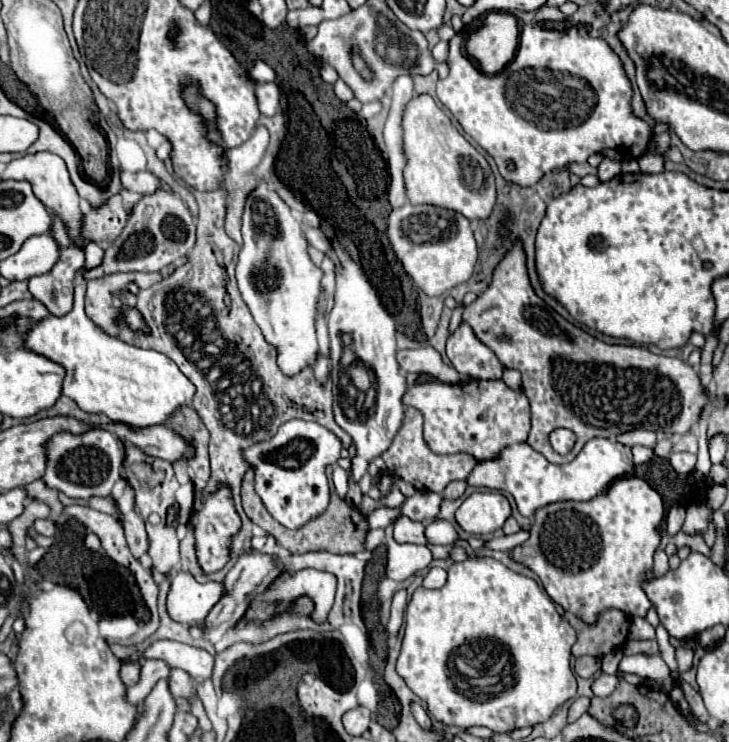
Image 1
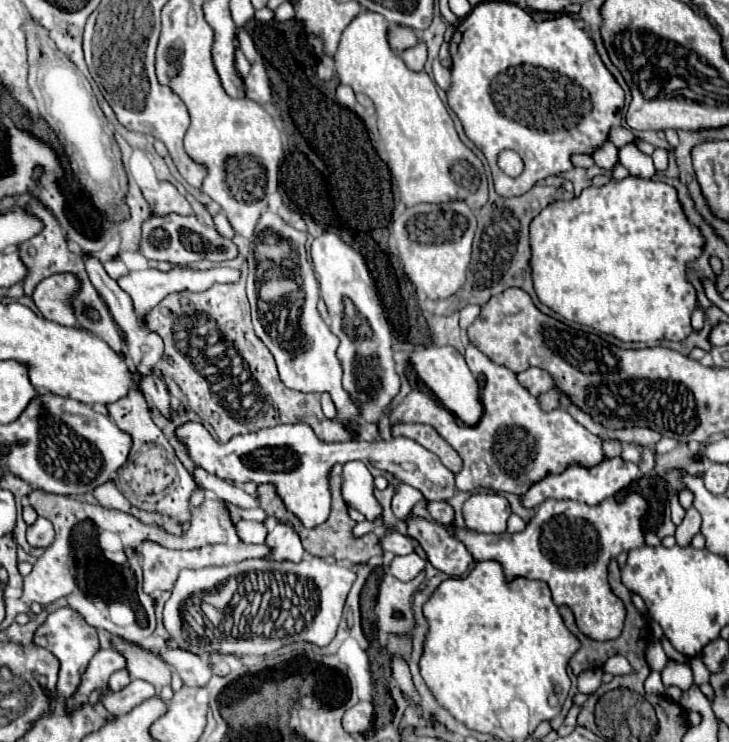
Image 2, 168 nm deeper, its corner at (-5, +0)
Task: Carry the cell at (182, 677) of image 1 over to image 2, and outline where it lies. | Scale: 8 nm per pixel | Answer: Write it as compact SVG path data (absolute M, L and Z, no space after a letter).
M123 640L113 644L113 646L119 648L119 652L123 652L123 656L127 656L127 670L133 678L147 680L157 690L171 684L171 668L161 658L157 658L155 654L139 648L137 644L123 642Z

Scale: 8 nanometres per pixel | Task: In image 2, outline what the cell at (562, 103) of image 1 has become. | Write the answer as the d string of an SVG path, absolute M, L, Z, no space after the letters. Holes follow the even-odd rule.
M483 2L461 20L455 34L459 36L451 40L453 70L447 102L461 120L467 138L485 154L493 172L495 190L501 196L521 196L539 180L571 170L573 154L591 156L609 140L609 130L621 126L625 92L599 58L591 36L569 14L535 22L517 4ZM503 150L515 150L523 158L525 170L521 176L511 178L501 172L497 156Z

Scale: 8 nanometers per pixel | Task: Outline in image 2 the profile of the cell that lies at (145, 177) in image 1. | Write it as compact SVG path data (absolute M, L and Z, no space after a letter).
M159 182L159 186L155 190L145 188L143 196L155 208L155 212L161 216L167 212L177 212L177 214L191 214L193 212L187 198L181 196L179 190L171 182Z

